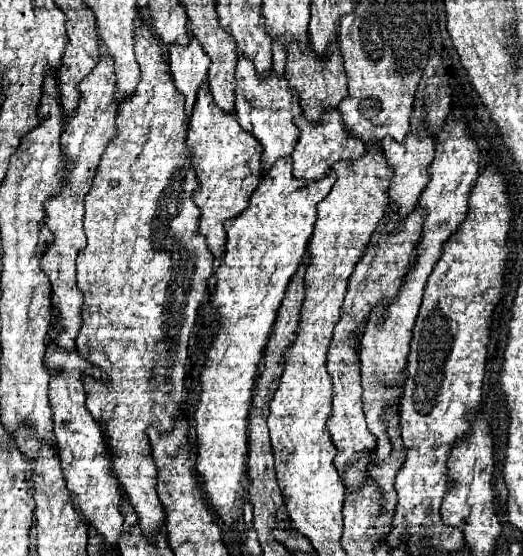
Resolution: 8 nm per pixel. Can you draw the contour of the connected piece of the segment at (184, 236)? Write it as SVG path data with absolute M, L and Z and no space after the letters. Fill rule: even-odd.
M137 18L137 42L135 42L135 54L137 54L137 62L141 68L141 80L137 84L137 92L125 100L125 104L121 104L119 114L117 114L117 136L109 142L107 150L101 156L101 164L95 172L93 178L93 186L89 190L89 194L85 196L85 234L87 234L87 246L79 252L77 256L77 286L85 296L85 304L83 304L83 324L77 336L77 354L81 358L85 358L87 362L91 362L93 366L103 370L103 378L91 378L91 376L83 376L83 388L87 394L85 406L91 412L91 416L99 422L99 426L103 428L103 434L107 438L107 448L111 454L111 474L117 478L117 482L121 484L123 494L127 496L127 500L131 502L133 510L139 516L139 526L143 530L143 534L153 540L157 538L159 532L163 532L163 524L165 524L165 508L161 504L161 500L157 498L155 492L155 464L151 460L151 450L149 450L149 440L147 440L147 428L155 428L161 432L171 432L179 420L179 412L183 408L183 400L185 400L185 372L187 372L187 362L189 362L189 338L191 338L191 330L197 318L197 308L205 296L207 290L207 278L213 272L213 256L211 252L205 248L205 238L197 236L197 216L201 214L199 208L195 208L193 204L193 188L197 186L197 180L193 176L193 168L189 166L189 150L185 144L187 138L187 122L185 122L185 114L183 114L183 96L173 88L171 76L169 76L169 68L161 58L161 42L157 42L157 38L153 36L151 28L141 22ZM183 186L191 186L191 192L187 192Z

